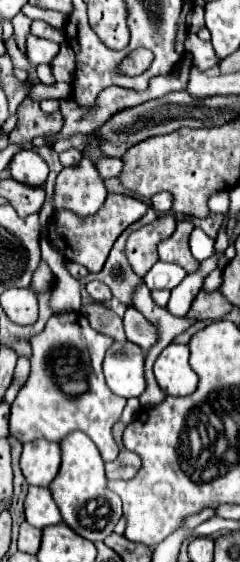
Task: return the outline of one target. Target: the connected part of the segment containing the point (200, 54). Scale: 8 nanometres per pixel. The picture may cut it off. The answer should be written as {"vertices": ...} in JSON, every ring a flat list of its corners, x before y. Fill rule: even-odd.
{"vertices":[[188,33,184,47,186,51,192,51,194,65,198,71,206,71,216,65,216,55,210,41,203,41,197,34]]}

